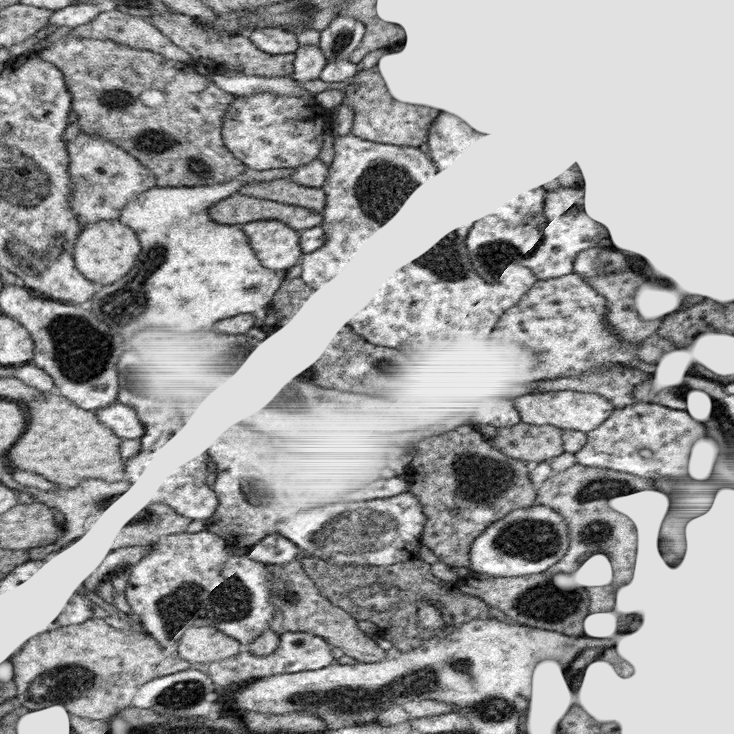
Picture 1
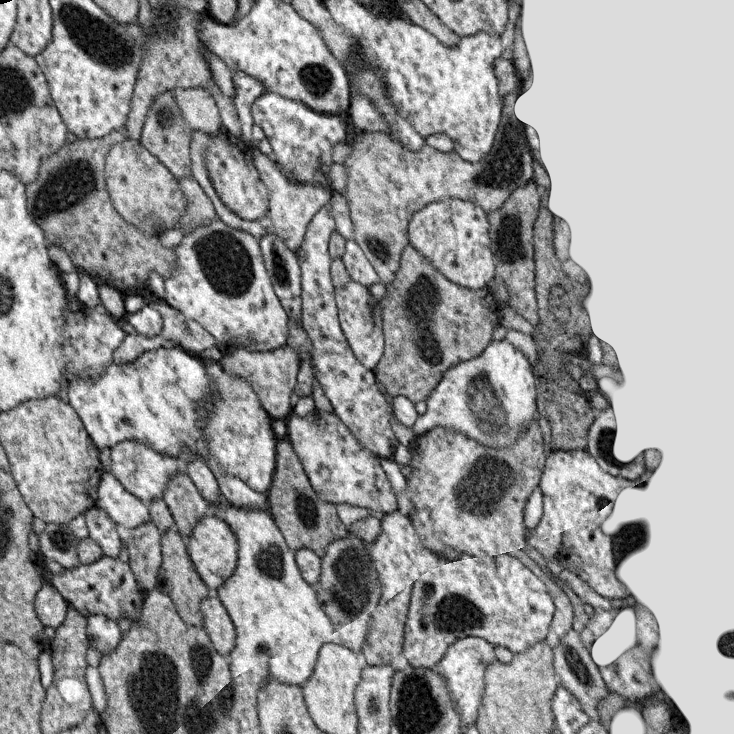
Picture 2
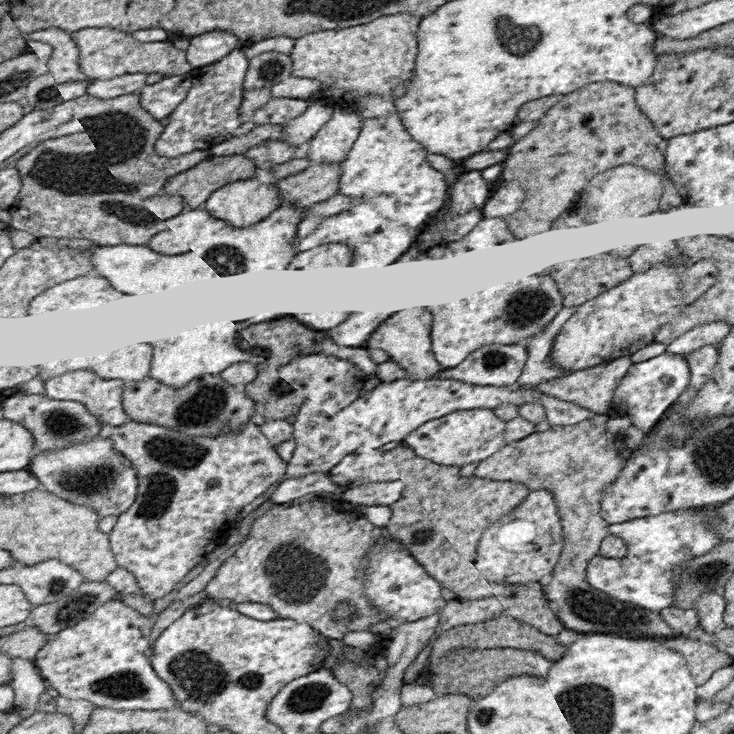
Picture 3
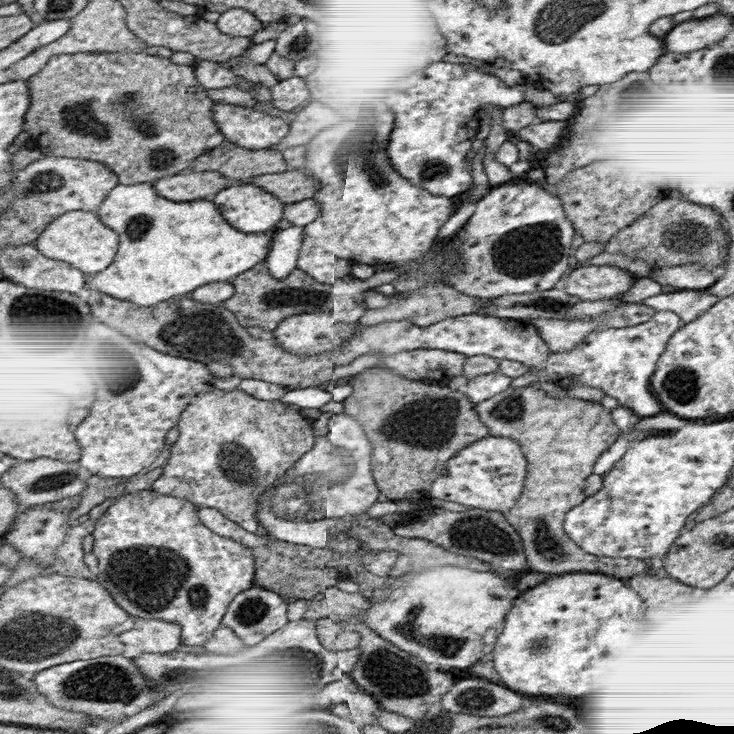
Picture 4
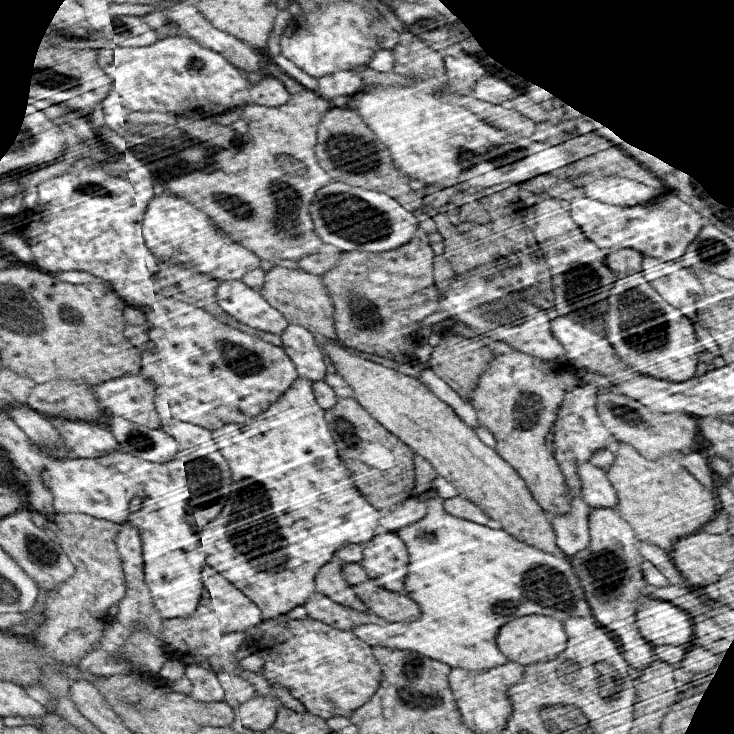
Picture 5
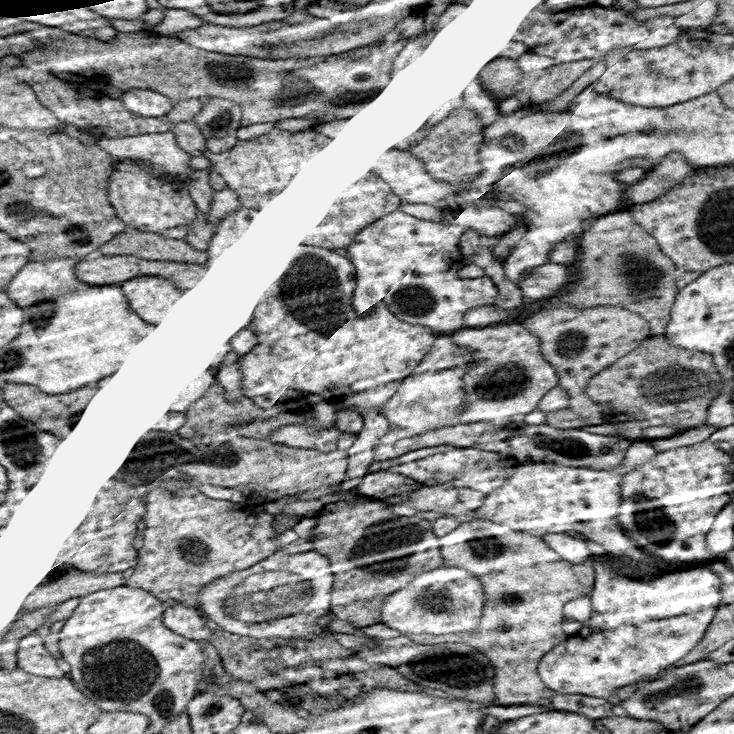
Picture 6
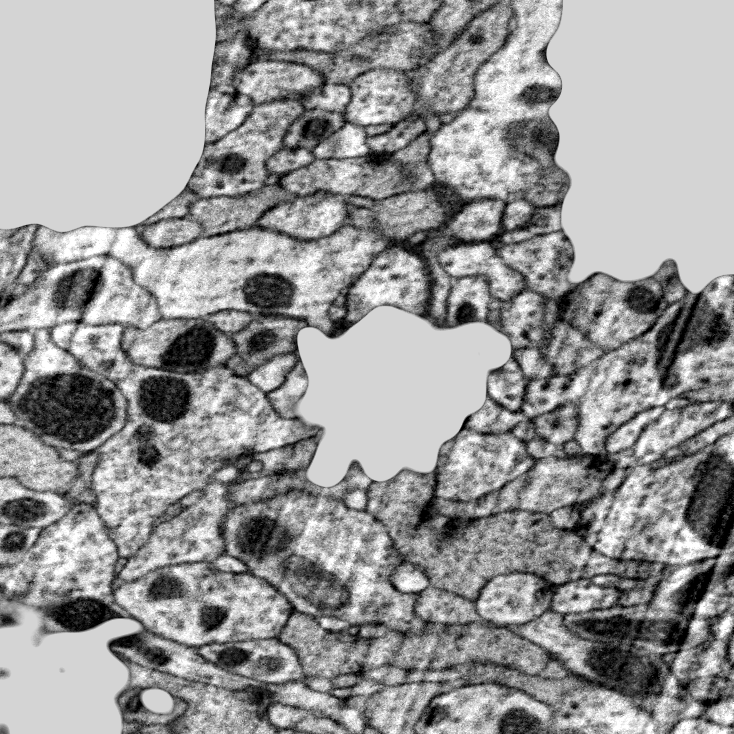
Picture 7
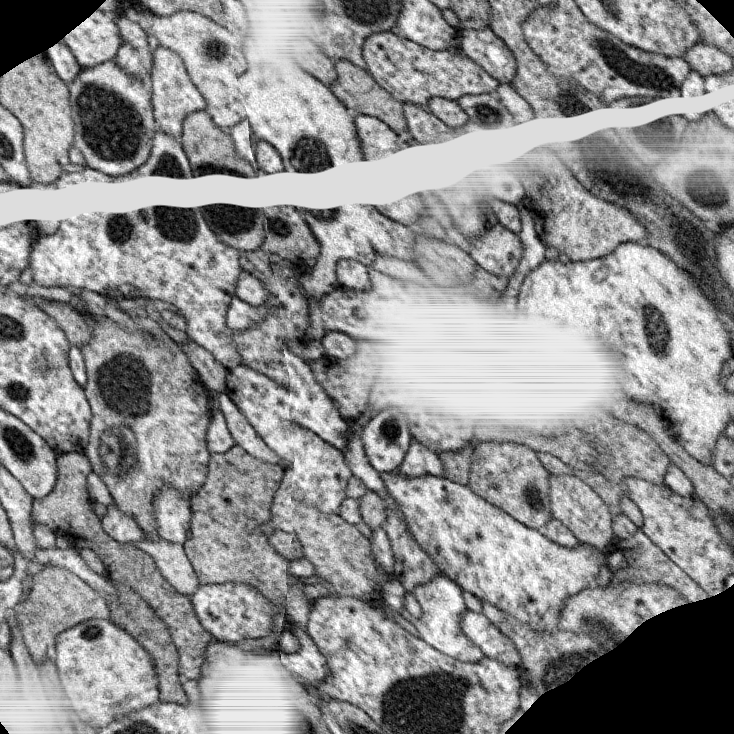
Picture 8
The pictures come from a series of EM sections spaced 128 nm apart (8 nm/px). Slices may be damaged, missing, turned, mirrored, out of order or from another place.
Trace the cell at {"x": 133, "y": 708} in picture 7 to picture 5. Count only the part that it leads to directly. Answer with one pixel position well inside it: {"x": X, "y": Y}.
{"x": 678, "y": 286}

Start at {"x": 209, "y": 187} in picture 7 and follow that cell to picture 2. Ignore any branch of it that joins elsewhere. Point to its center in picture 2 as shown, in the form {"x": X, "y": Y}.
{"x": 106, "y": 586}

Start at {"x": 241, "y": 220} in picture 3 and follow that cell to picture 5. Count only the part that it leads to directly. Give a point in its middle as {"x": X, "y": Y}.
{"x": 293, "y": 504}

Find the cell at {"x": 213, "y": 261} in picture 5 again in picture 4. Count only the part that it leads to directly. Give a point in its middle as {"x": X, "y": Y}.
{"x": 619, "y": 361}

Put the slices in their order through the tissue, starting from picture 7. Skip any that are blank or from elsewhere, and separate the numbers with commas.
7, 8, 3, 2, 4, 6, 1, 5

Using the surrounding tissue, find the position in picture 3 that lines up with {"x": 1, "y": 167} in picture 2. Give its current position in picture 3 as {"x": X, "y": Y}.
{"x": 644, "y": 60}

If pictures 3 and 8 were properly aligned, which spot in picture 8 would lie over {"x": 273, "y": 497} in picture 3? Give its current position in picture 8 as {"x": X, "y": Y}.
{"x": 182, "y": 318}

